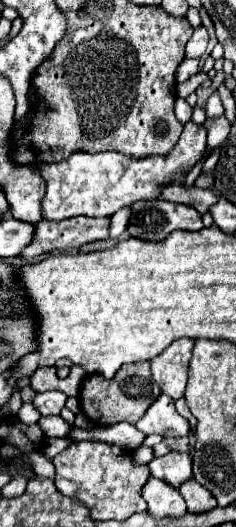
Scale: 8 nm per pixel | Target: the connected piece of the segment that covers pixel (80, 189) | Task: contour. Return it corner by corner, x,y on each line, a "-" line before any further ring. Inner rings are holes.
187,122
177,146
167,156
147,156
133,160
117,152
77,152
71,158
57,164
41,164
39,172
47,182
47,194
43,198
43,218
67,220
73,216
113,216
123,206
137,200
159,198
163,186
181,182
183,176
203,158
209,156
207,134
203,126

